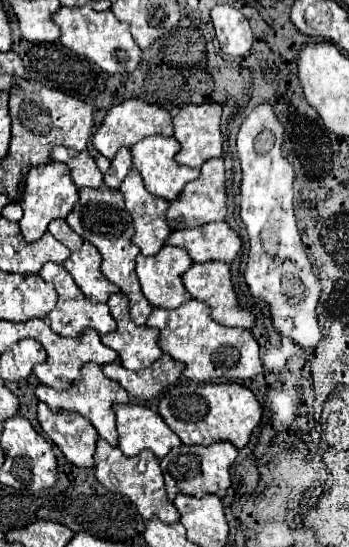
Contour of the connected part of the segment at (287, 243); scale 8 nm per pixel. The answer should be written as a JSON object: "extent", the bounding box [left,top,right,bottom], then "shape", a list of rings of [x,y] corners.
{"extent":[236,102,320,352],"shape":[[[268,102],[256,106],[256,108],[246,116],[246,120],[244,120],[244,124],[240,126],[240,132],[238,132],[236,146],[238,146],[238,158],[240,158],[240,164],[242,164],[242,182],[240,182],[240,218],[242,218],[242,222],[246,224],[248,238],[250,238],[250,252],[248,252],[248,264],[246,264],[246,272],[244,272],[244,282],[246,282],[248,290],[250,290],[252,298],[262,300],[264,304],[268,304],[272,326],[274,326],[274,330],[280,334],[280,338],[288,338],[288,340],[292,340],[294,344],[298,344],[302,350],[310,352],[310,350],[318,344],[318,340],[320,340],[320,328],[318,328],[318,320],[316,320],[316,304],[318,304],[318,298],[320,298],[320,282],[318,282],[318,278],[312,274],[312,266],[310,266],[310,262],[308,262],[308,258],[306,258],[306,252],[304,252],[304,246],[302,246],[302,240],[300,240],[300,232],[298,232],[298,228],[296,228],[294,206],[292,206],[292,198],[294,198],[294,196],[292,196],[294,170],[292,170],[292,166],[286,162],[286,158],[282,156],[282,150],[280,150],[282,142],[284,142],[284,126],[276,120],[274,110],[272,110],[272,106],[270,106]]]}

